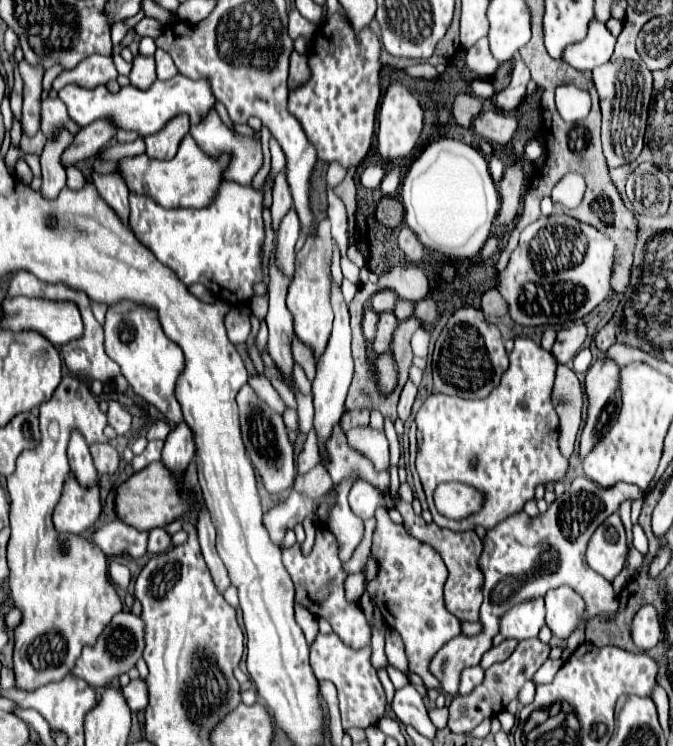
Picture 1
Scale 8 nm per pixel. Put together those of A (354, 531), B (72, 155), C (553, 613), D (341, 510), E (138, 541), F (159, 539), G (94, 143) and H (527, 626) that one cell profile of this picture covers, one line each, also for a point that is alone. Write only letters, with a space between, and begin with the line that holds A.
A D
B G
C
E
F
H

